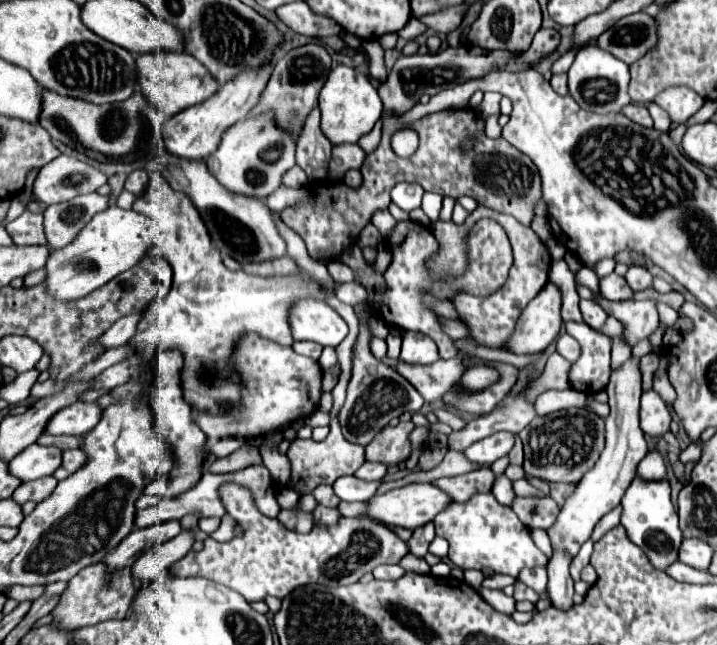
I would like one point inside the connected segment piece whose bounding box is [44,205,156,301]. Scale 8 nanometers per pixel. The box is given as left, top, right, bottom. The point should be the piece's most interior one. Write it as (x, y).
(115, 240)

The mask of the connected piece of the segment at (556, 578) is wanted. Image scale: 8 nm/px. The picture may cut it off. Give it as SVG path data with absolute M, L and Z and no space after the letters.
M554 551L552 559L548 561L548 599L556 609L570 609L572 595L574 595L574 581L568 573L570 557L562 551Z

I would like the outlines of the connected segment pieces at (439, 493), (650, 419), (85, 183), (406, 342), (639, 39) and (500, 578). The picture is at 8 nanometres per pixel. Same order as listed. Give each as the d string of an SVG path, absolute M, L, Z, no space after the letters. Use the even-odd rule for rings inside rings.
M408 483L404 487L388 491L386 495L372 497L368 513L374 519L380 519L380 521L386 521L392 525L400 525L400 527L414 531L414 529L424 527L426 523L434 521L436 513L440 513L440 509L446 509L448 505L452 505L452 497L448 497L440 487L436 487L432 483Z
M652 389L642 393L642 407L640 407L642 431L650 437L662 437L664 433L670 431L670 421L672 421L670 409L660 399L660 395Z
M60 155L44 165L34 181L36 201L46 205L70 201L72 197L94 193L106 183L106 175L70 155Z
M406 331L402 335L400 359L406 363L434 363L440 359L440 355L436 343L428 335Z
M634 13L622 17L614 27L598 37L598 45L610 51L614 57L632 65L658 41L656 19L648 13Z
M494 574L493 576L487 577L482 582L482 588L490 588L490 589L500 589L502 590L508 585L513 585L516 579L503 574Z

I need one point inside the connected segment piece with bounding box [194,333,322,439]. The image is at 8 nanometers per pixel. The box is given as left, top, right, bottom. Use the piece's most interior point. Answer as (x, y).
(282, 387)

